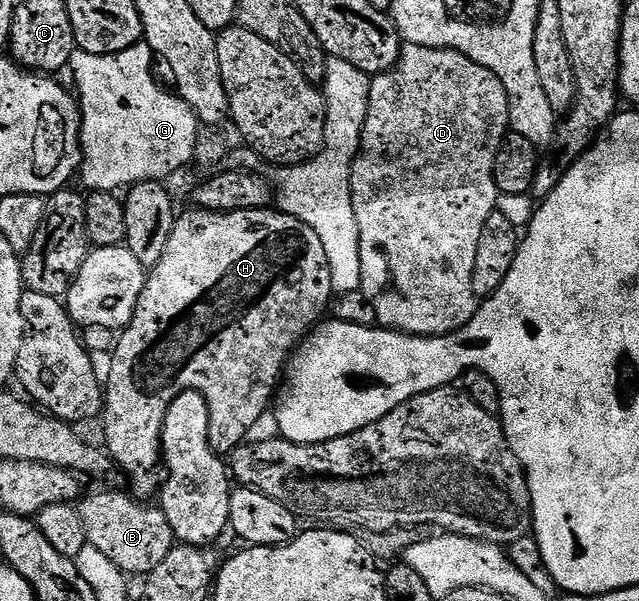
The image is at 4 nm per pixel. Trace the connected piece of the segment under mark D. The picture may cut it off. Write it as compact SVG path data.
M404 43L400 56L393 67L381 75L371 76L370 105L366 113L366 125L362 129L360 152L352 163L350 193L354 205L354 217L358 217L358 241L362 249L362 281L360 290L374 305L374 313L379 326L389 331L402 331L406 335L450 335L461 331L474 317L478 300L474 293L474 256L478 253L478 240L482 237L482 225L486 217L496 210L496 178L494 165L510 131L508 121L508 94L490 69L478 65L470 57L450 49L438 49L426 45Z

